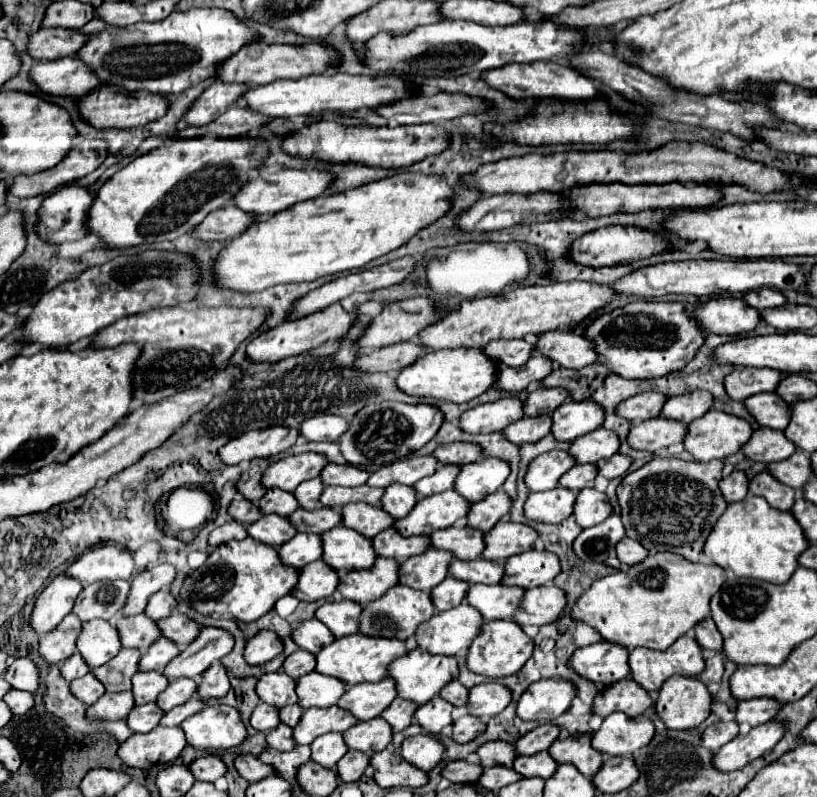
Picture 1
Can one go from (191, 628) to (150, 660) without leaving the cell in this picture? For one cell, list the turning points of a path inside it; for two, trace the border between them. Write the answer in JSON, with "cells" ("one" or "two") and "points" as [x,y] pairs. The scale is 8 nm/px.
{"cells":"two","points":[[160,637],[164,637],[166,640],[169,640],[172,644],[178,645],[178,648],[180,648],[180,650]]}

